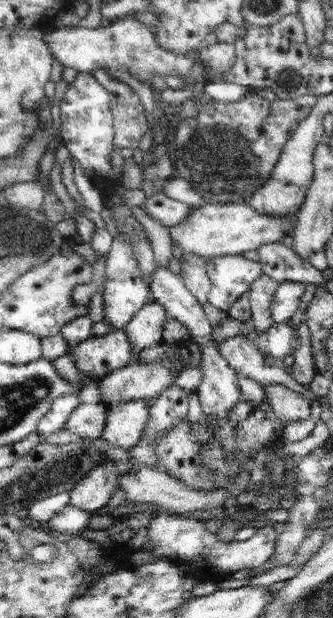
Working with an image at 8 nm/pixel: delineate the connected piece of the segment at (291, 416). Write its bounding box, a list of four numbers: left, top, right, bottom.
[261,384,311,426]

